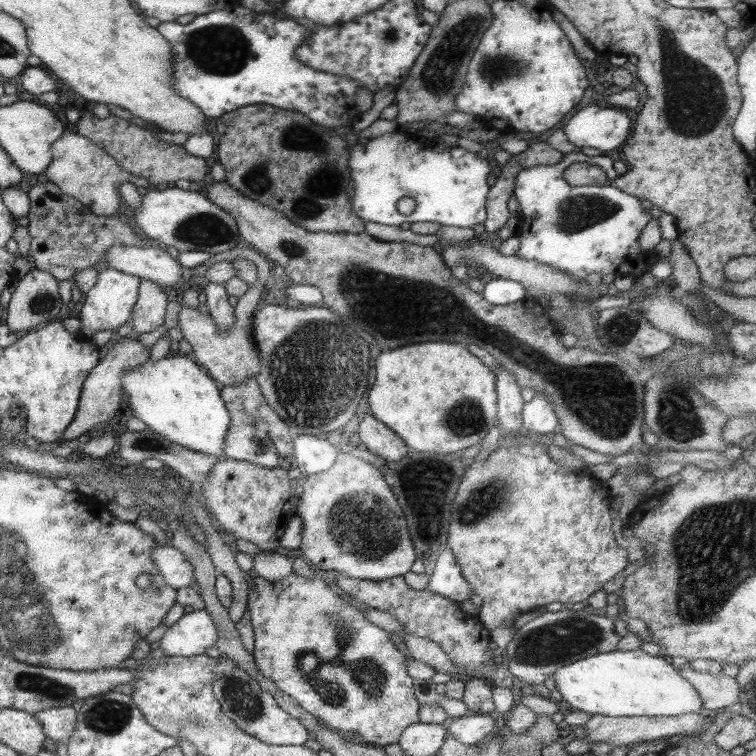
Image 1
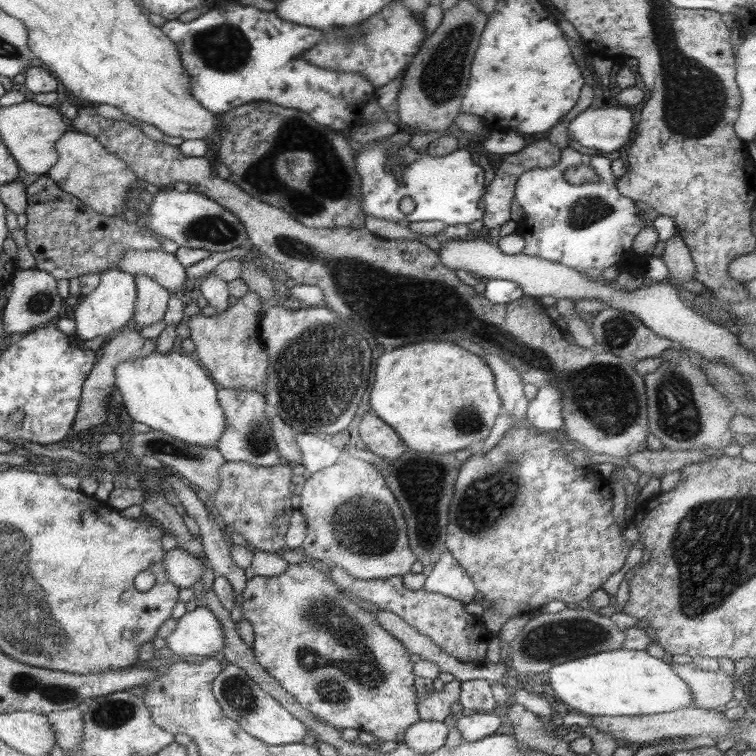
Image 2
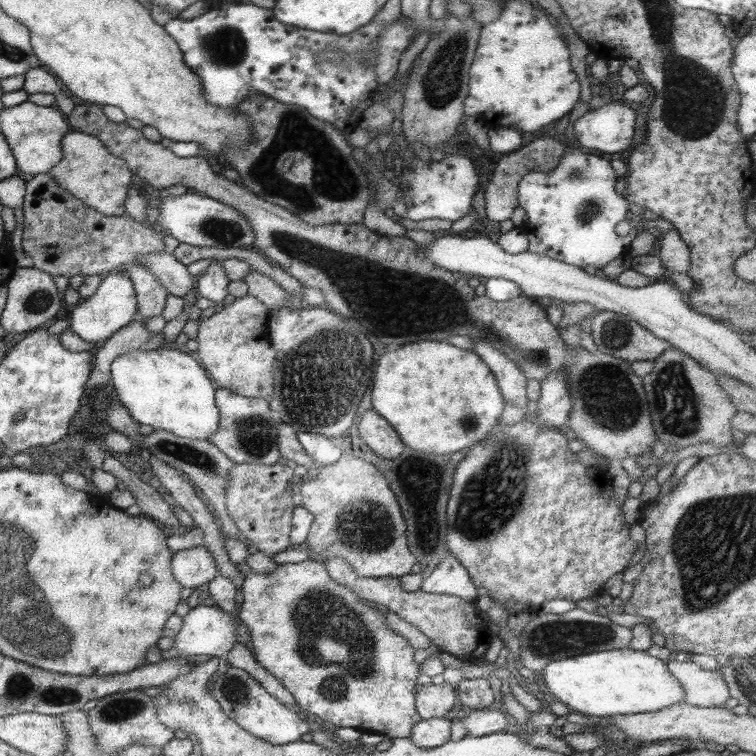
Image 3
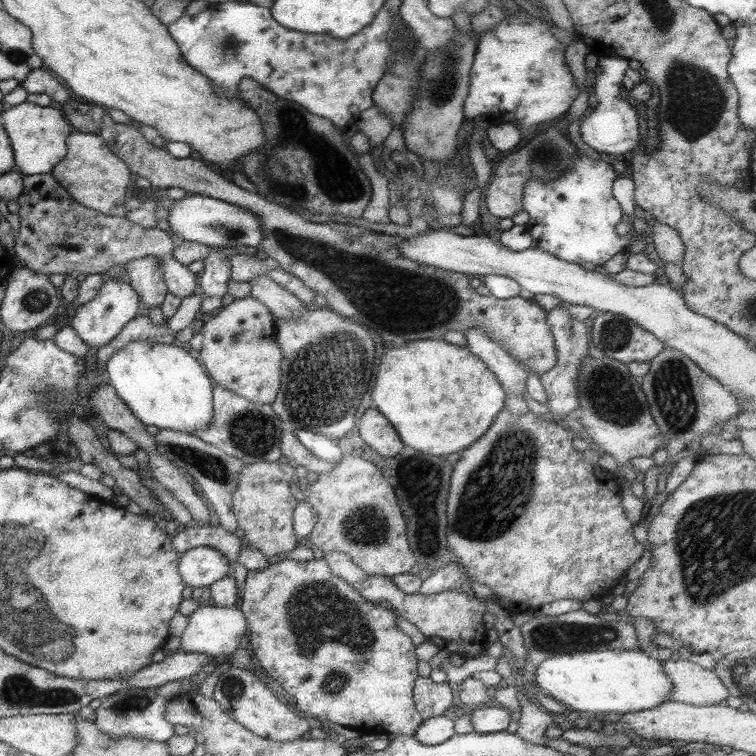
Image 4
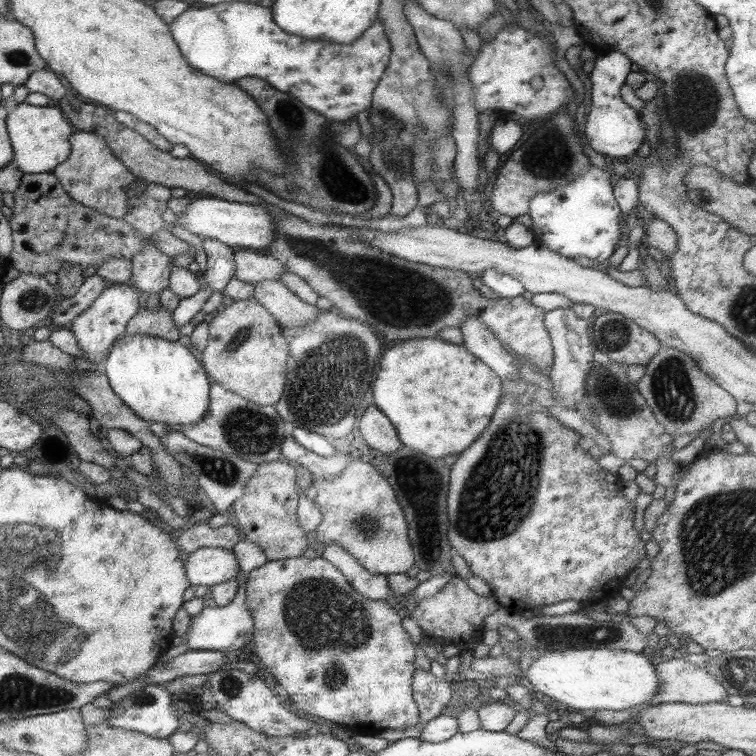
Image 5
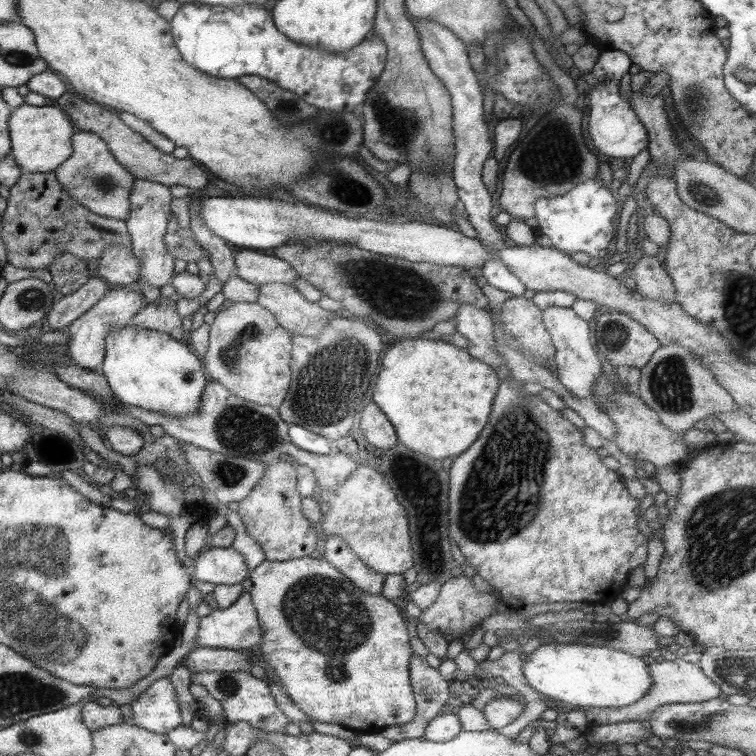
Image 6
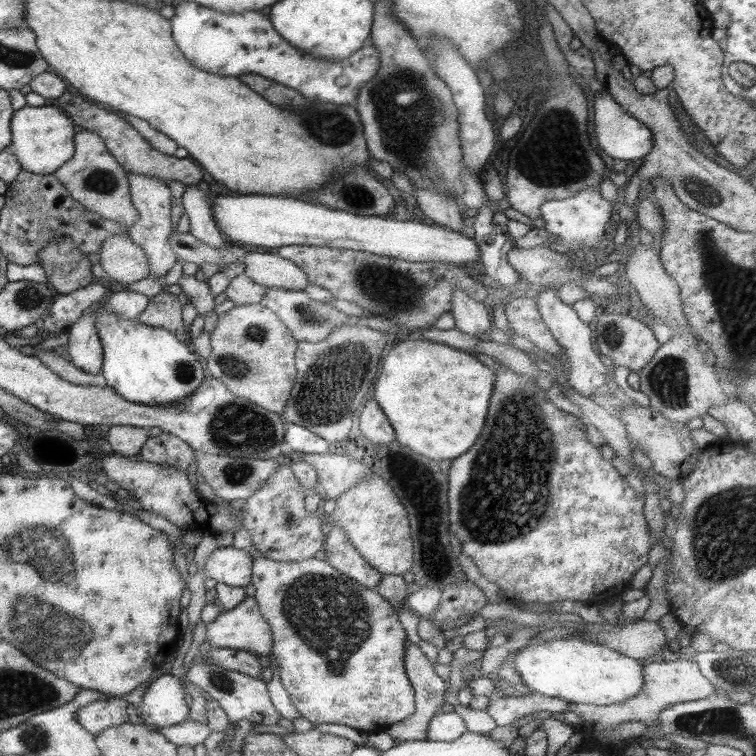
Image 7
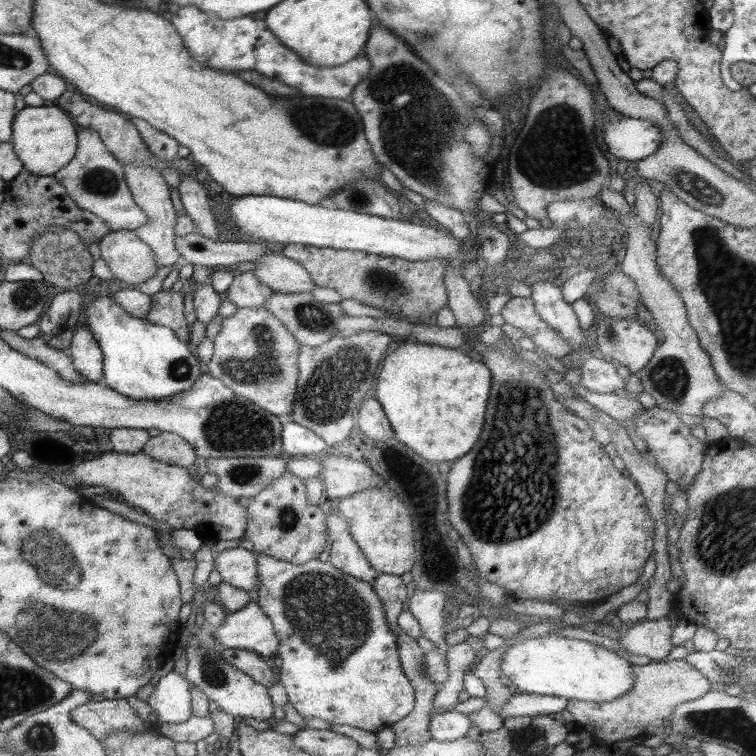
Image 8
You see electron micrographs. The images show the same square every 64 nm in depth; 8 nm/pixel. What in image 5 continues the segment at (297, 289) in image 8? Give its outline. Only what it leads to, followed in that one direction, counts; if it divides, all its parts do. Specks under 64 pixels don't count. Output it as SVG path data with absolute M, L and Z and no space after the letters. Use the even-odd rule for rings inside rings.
M239 250L234 256L236 273L234 277L244 282L256 284L263 280L276 280L287 271L286 266L267 254L254 250Z

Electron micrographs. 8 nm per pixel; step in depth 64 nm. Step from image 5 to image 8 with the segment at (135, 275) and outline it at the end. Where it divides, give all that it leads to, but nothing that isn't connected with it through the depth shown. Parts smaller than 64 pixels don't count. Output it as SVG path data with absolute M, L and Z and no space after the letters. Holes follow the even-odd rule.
M134 163L125 164L123 169L125 170L127 186L134 198L134 202L136 202L136 206L146 214L146 224L136 229L134 234L142 242L150 246L150 250L156 256L156 266L158 269L180 263L181 256L180 252L176 250L175 243L176 212L172 204L170 188L166 180L164 180L161 171L148 165L135 165Z

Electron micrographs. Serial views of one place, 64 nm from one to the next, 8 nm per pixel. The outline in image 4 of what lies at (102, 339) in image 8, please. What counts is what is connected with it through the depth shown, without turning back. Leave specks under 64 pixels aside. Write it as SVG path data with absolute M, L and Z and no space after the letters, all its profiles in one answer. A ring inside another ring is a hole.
M132 342L119 348L105 364L109 383L117 390L117 395L130 408L134 416L146 426L157 426L178 432L193 434L211 423L213 409L214 382L199 359L193 358L178 344Z

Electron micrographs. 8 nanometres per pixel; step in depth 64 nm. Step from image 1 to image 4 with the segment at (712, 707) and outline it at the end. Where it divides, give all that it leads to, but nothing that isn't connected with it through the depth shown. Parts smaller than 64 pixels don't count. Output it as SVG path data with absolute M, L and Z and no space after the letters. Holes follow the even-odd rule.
M689 659L666 660L662 669L672 681L670 701L693 706L723 704L729 697L726 686L713 671L702 668Z

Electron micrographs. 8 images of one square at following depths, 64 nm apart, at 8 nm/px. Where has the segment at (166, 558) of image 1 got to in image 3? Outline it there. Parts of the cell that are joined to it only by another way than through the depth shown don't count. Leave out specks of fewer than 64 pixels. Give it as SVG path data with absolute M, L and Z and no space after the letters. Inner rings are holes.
M204 545L174 552L171 563L174 578L184 588L196 589L219 575L216 559Z

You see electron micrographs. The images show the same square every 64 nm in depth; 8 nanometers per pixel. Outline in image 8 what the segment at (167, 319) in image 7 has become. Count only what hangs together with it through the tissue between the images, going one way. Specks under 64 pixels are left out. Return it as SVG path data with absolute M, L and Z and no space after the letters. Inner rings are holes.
M160 291L152 296L152 306L144 320L170 328L184 343L190 340L190 326L184 317L184 295L180 291Z

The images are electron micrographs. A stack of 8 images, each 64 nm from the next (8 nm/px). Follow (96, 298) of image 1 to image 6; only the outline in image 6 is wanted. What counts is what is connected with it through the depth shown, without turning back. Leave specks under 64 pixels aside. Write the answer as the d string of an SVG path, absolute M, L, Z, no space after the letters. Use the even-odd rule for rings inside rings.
M127 286L111 287L88 312L80 315L74 320L70 327L66 329L66 334L70 337L68 342L68 352L74 364L82 368L99 370L105 357L105 344L108 334L112 330L120 330L124 326L132 324L132 319L147 304L142 292Z

